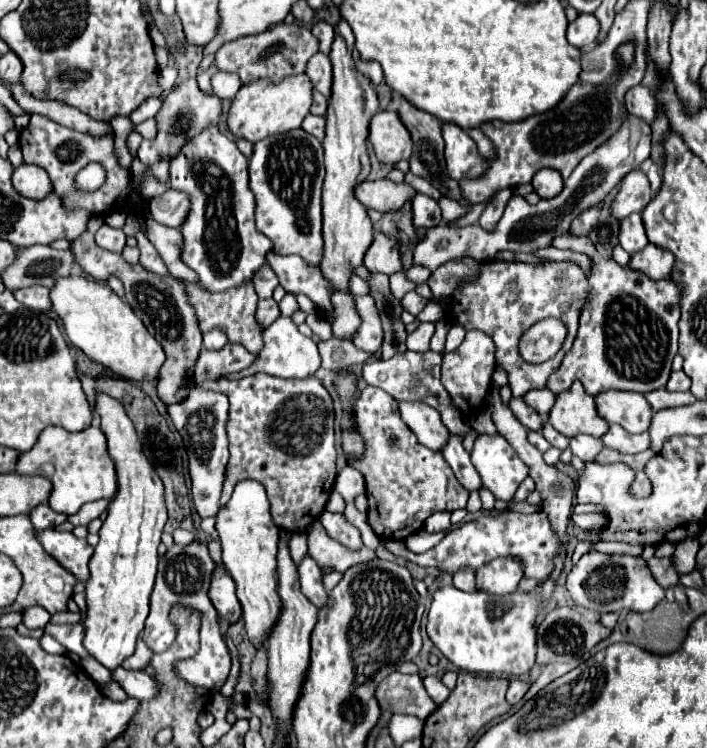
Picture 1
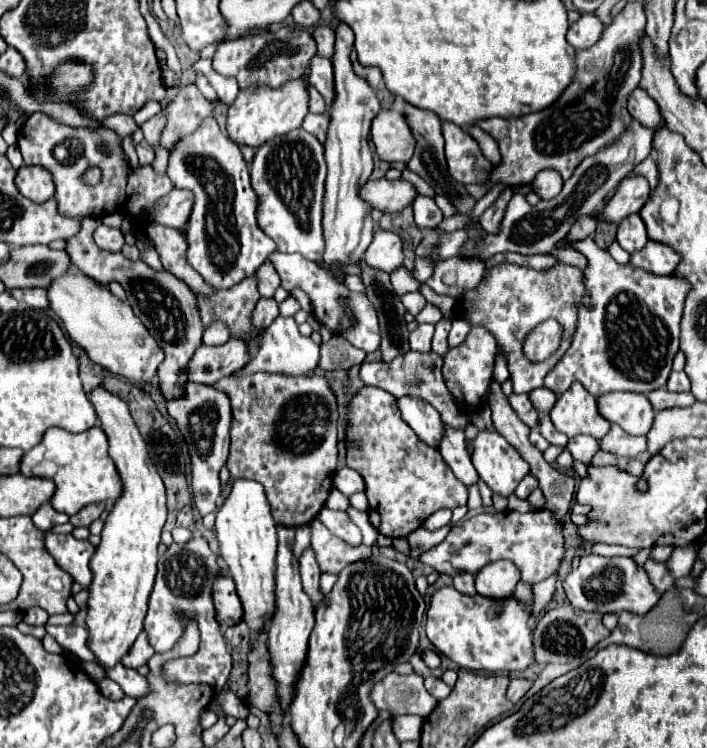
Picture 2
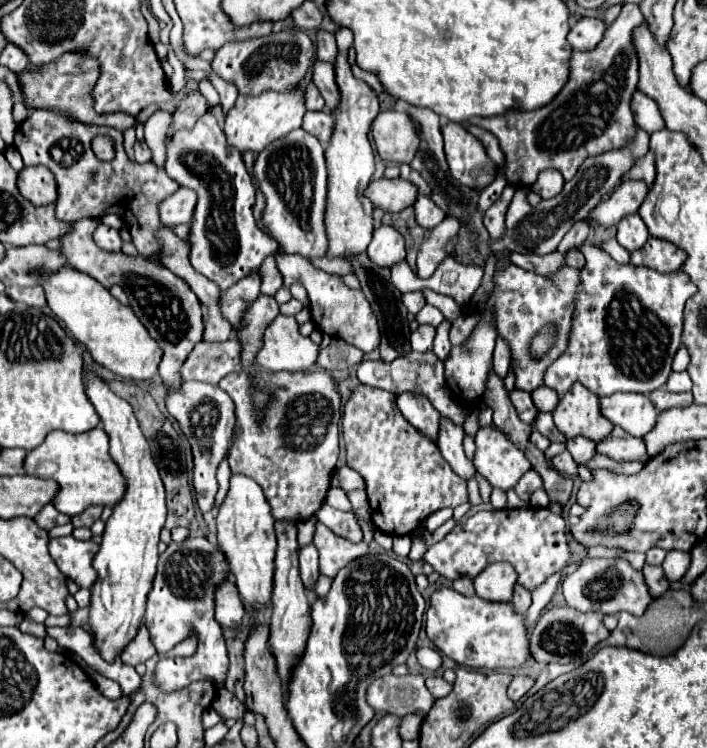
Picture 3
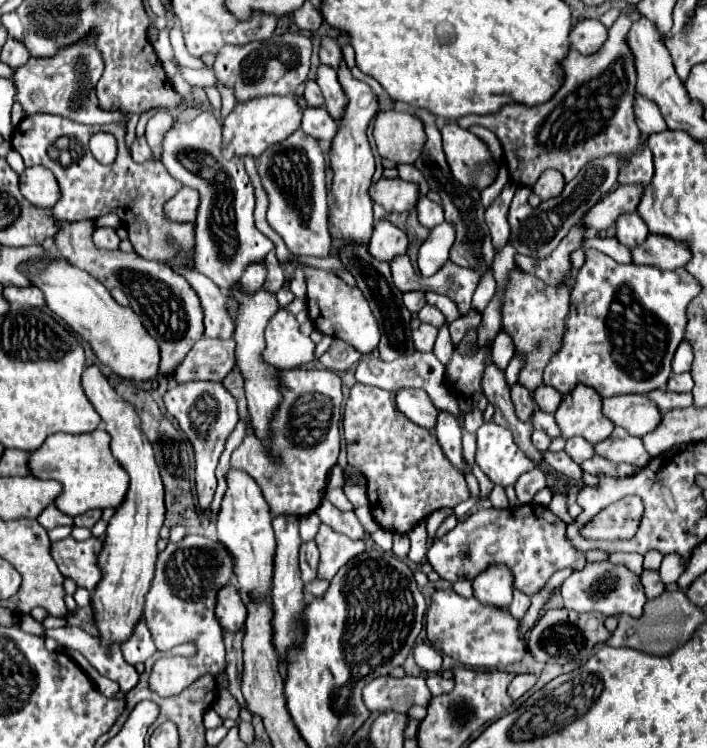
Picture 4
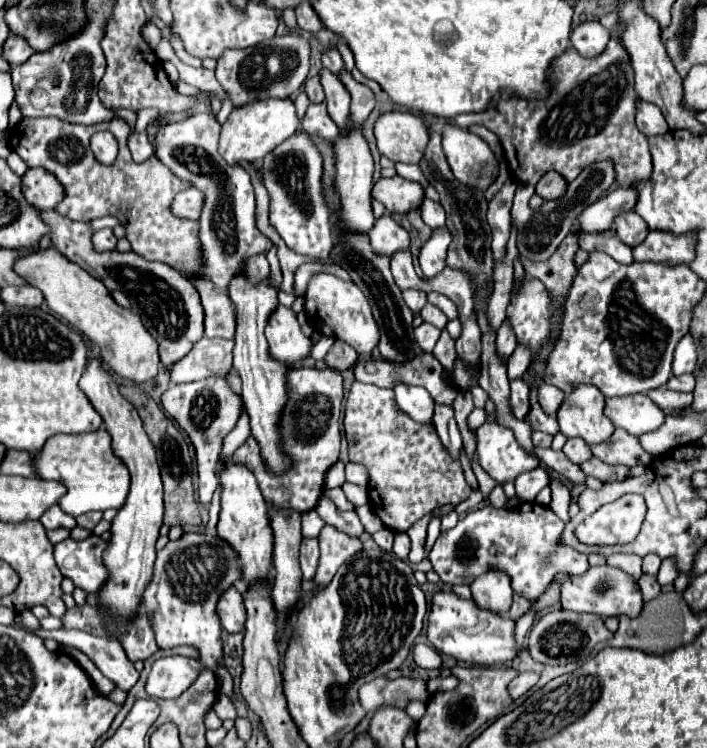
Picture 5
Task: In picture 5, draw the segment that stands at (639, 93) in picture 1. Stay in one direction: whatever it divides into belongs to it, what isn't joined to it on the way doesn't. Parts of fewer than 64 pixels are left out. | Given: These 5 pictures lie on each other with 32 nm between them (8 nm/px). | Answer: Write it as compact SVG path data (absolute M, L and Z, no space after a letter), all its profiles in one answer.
M642 98L636 100L636 124L644 136L656 136L668 132L668 124L660 108L656 108L656 104L650 104Z

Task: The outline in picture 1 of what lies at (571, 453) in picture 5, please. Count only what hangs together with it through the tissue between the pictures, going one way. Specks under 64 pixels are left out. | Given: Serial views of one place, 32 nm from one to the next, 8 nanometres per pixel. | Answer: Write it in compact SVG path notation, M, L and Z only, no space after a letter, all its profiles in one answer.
M586 434L574 436L574 438L570 440L570 450L572 450L572 454L578 456L580 460L584 460L584 462L594 460L602 448L604 448L602 440L592 438L592 436L586 436Z

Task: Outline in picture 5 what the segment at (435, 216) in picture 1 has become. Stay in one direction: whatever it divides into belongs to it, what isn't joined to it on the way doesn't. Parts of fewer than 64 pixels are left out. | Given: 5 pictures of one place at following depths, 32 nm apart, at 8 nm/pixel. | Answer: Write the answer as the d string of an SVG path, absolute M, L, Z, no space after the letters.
M424 198L422 204L420 204L420 216L422 216L424 224L430 226L430 228L438 228L438 226L442 226L446 222L446 214L444 214L442 204L432 202L428 198Z

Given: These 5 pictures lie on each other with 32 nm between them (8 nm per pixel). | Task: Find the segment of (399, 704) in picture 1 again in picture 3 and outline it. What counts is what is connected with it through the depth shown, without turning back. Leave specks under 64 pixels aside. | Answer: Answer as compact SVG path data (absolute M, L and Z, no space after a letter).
M388 674L380 680L374 680L368 688L368 704L372 704L376 712L390 712L396 716L414 712L426 714L434 702L434 696L424 686L424 676Z

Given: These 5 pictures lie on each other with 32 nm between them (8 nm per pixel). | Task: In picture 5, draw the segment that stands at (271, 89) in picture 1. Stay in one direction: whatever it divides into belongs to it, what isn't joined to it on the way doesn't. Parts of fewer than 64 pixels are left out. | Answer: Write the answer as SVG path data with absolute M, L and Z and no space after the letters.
M270 98L256 100L252 104L244 104L232 110L228 120L222 124L220 134L220 154L228 162L254 162L260 160L268 150L282 144L288 136L292 136L300 126L300 118L296 106L290 98Z

